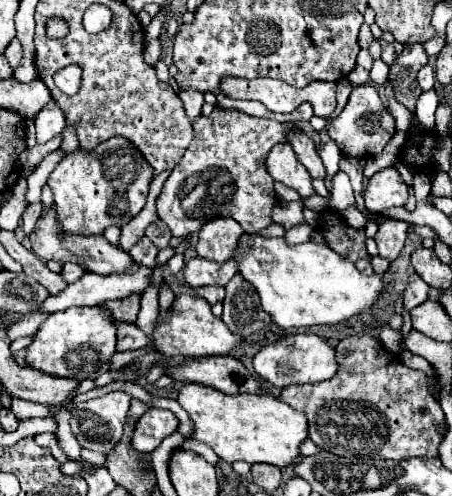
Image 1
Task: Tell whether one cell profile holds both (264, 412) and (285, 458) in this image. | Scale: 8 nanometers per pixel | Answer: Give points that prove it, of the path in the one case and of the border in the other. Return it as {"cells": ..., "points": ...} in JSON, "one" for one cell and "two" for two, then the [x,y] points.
{"cells":"one","points":[[267,435]]}

